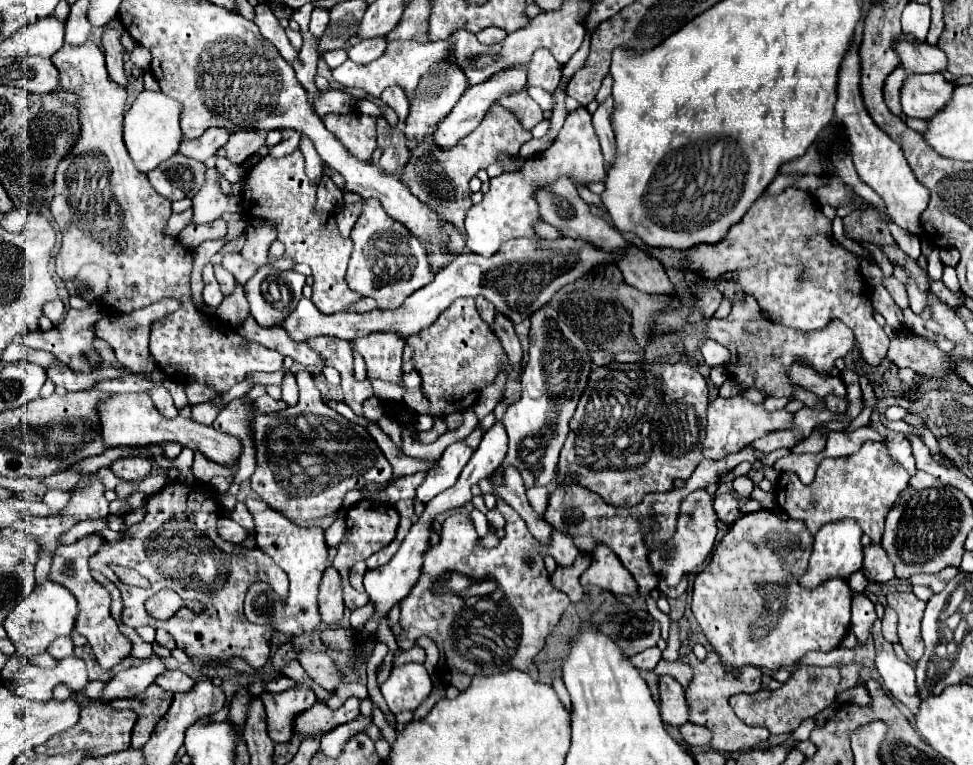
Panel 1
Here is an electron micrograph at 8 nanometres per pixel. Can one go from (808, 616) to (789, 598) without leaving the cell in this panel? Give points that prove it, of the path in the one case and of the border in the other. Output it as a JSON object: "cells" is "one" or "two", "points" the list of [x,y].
{"cells":"one","points":[[804,621]]}

